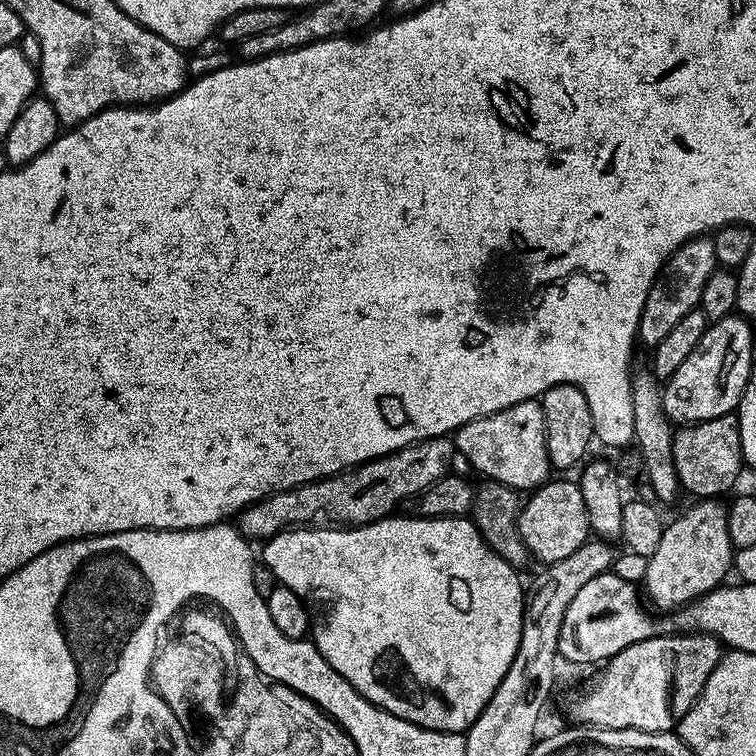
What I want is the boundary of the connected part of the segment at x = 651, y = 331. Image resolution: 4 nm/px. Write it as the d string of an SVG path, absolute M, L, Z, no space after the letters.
M707 235L693 236L681 248L674 250L671 258L660 269L660 275L650 286L650 294L646 298L646 306L642 306L640 315L639 343L655 346L686 318L686 314L697 311L702 298L702 290L706 282L718 271L715 258L714 240Z

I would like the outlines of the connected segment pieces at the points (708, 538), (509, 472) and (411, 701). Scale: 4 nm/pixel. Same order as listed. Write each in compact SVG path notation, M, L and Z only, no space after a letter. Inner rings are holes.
M704 498L701 499L699 502L696 502L696 505L693 508L688 508L685 510L684 513L681 514L677 520L668 520L664 526L664 533L662 534L662 542L658 542L658 550L654 550L654 554L652 556L647 557L646 563L648 564L644 568L644 588L643 591L646 593L648 591L648 596L652 599L651 607L656 610L675 610L678 608L683 608L685 604L691 604L692 601L697 600L699 596L705 596L707 592L712 592L716 588L721 587L729 579L730 576L730 569L733 567L734 564L734 549L732 547L732 543L730 542L730 532L728 530L728 509L721 501L716 498Z
M539 399L518 402L506 410L466 422L455 432L454 443L457 453L465 456L489 481L517 490L535 490L549 479L544 415Z
M389 514L382 520L372 524L357 524L355 526L329 526L318 528L315 526L301 526L289 528L287 532L279 532L263 541L264 556L262 562L274 570L277 584L296 582L292 580L308 580L303 588L298 582L291 585L294 594L302 598L308 607L308 614L312 618L310 639L316 648L338 670L338 674L348 677L350 686L362 694L362 698L371 700L374 706L387 708L390 714L402 718L420 728L429 728L435 732L467 733L468 728L482 714L486 702L498 690L502 678L506 678L506 670L510 670L510 662L514 662L514 654L520 645L522 622L524 621L524 606L526 603L526 588L520 585L521 573L512 568L499 556L490 545L485 542L482 534L471 519L462 516L447 516L446 518L426 518L409 514L409 516L396 516ZM360 676L392 676L392 704L384 696L375 696L364 685Z

